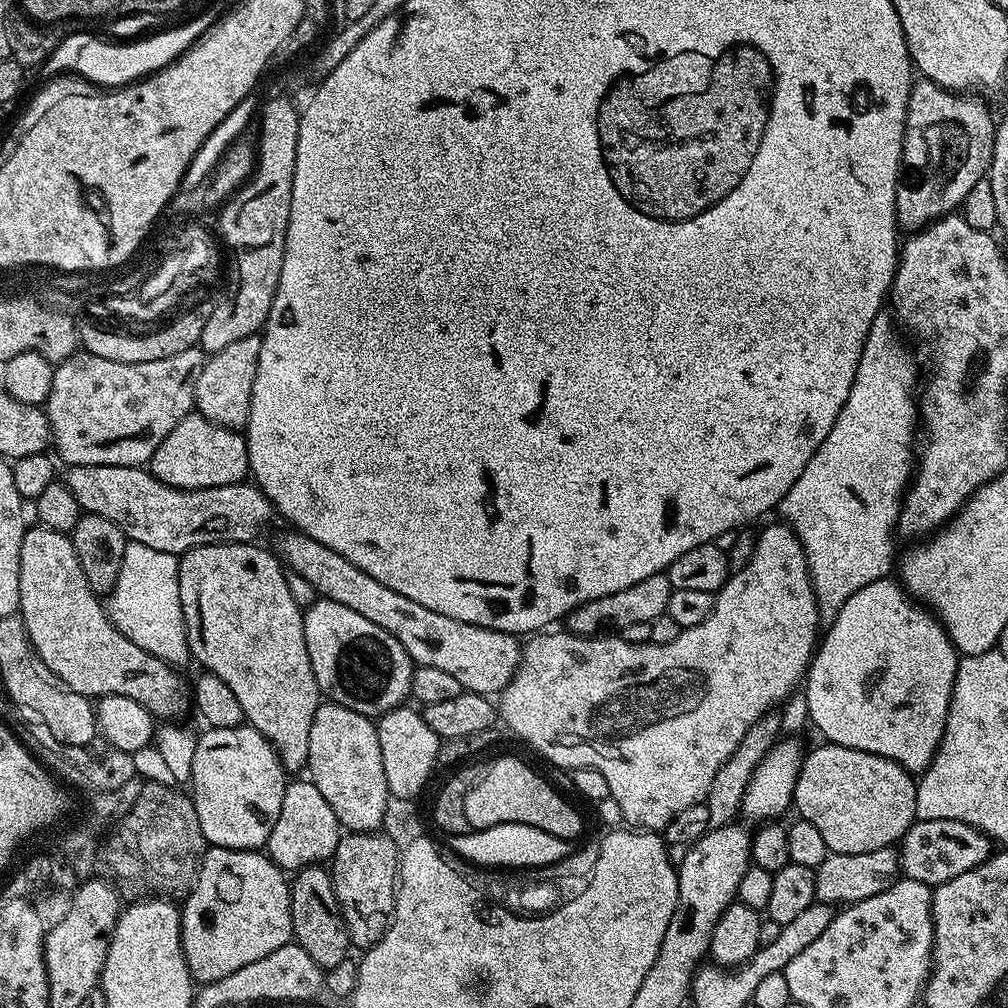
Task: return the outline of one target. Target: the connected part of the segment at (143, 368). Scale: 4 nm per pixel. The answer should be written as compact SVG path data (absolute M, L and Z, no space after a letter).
M194 347L171 358L144 363L109 362L85 351L59 361L46 401L48 425L52 427L51 443L54 448L56 444L55 455L68 466L141 467L149 463L162 438L193 409L198 374L205 359L205 353Z

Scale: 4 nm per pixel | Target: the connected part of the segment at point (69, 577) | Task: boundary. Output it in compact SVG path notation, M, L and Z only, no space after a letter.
M43 526L29 527L22 538L20 547L20 565L18 566L18 582L20 583L20 606L18 615L24 621L24 629L32 641L32 648L46 662L46 666L70 690L89 698L101 696L125 696L134 698L134 702L142 705L153 717L164 722L175 721L190 708L190 688L179 676L177 669L167 664L162 658L142 650L142 646L134 646L130 638L126 638L112 625L105 605L98 601L98 593L86 582L86 574L82 574L82 562L78 562L78 554L72 545L72 537L67 532L50 530Z

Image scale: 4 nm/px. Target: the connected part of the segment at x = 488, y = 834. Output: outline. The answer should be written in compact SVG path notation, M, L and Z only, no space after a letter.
M503 824L493 828L469 830L450 840L452 852L462 851L470 858L470 862L478 862L490 868L501 870L523 870L526 868L547 869L559 865L568 856L569 841L554 838L554 834L546 834L546 830L538 830L534 826L521 824Z

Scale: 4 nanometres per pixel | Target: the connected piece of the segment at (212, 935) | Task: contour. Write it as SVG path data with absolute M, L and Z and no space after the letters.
M209 847L200 859L196 878L187 893L188 901L182 904L180 914L180 941L193 981L203 986L274 954L293 939L292 915L290 914L290 884L285 873L263 851L230 850L229 848Z

